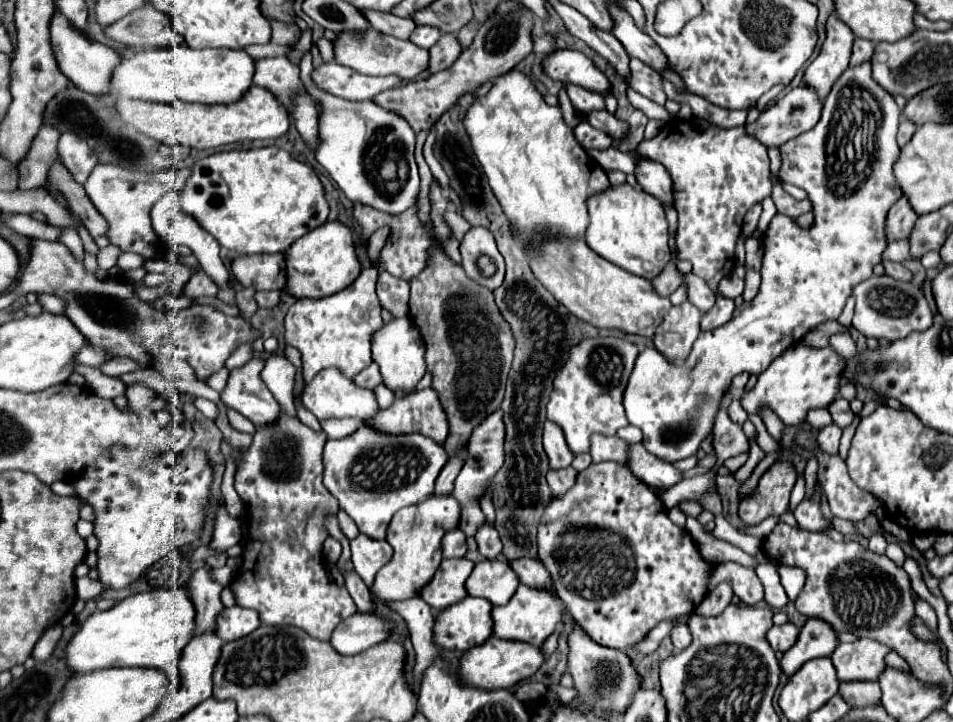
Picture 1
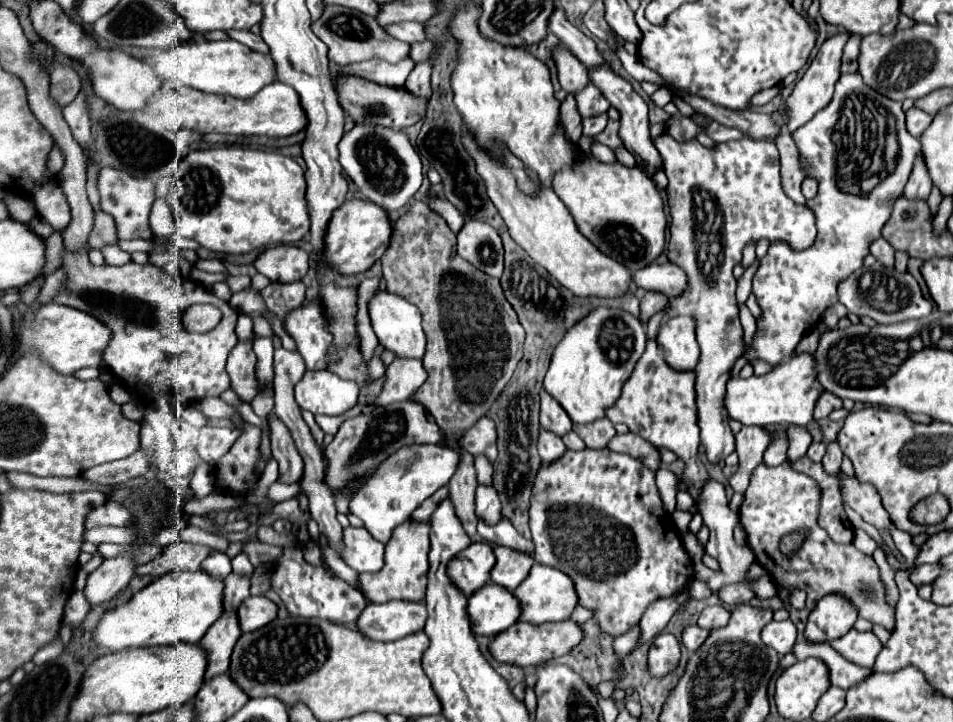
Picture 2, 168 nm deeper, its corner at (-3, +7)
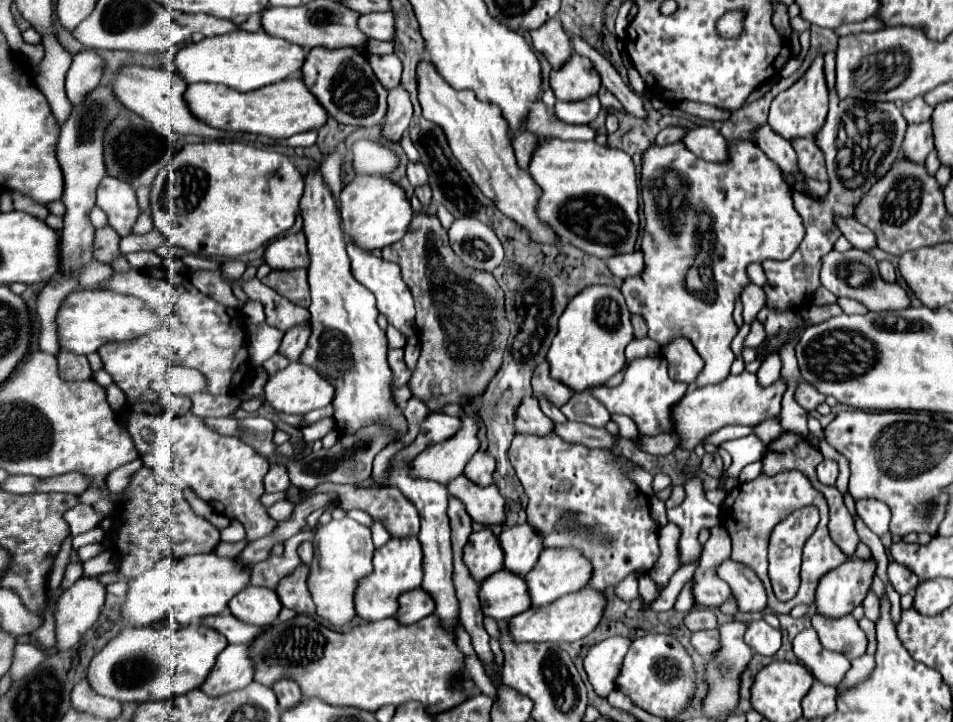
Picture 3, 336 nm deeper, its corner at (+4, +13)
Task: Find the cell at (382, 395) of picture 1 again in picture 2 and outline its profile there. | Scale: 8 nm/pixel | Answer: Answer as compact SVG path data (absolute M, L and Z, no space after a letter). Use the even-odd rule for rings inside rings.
M377 346L377 352L375 352L375 356L373 356L373 360L369 362L369 366L367 366L367 370L369 370L369 376L371 376L371 380L375 382L375 380L379 380L379 378L383 378L383 374L385 374L385 366L379 362L379 358L377 358L377 354L381 354L383 352L383 348L379 348Z

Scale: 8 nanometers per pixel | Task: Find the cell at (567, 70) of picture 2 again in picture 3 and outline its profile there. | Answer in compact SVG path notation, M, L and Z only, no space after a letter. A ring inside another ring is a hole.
M552 18L544 22L540 28L530 30L530 36L532 36L534 50L544 54L554 70L556 66L562 66L566 58L570 58L572 54L570 36L564 32L560 18Z

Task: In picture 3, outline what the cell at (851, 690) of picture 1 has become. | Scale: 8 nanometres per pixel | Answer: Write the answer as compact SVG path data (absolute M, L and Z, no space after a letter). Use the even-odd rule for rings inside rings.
M812 628L802 630L794 638L792 646L794 646L796 658L806 668L810 668L814 678L820 680L822 684L838 686L850 668L850 660L844 658L844 654L836 654L836 652L824 650L824 646L820 646L820 640L816 638L816 630L812 630Z

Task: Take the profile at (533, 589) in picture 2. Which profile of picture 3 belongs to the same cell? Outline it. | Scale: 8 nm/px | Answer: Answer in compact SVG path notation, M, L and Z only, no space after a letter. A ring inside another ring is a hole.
M572 546L544 548L544 552L540 554L538 564L526 574L526 582L528 582L530 594L532 594L532 606L552 604L560 596L580 590L582 586L586 586L590 582L592 574L594 574L594 568L592 568L590 560L580 550L576 550Z

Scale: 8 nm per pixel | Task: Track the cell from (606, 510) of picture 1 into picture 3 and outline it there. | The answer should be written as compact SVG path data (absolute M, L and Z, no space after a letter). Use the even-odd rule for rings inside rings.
M514 434L512 446L508 450L510 462L520 478L530 502L526 508L528 522L544 534L544 546L576 546L594 566L594 576L590 586L604 590L606 586L616 586L634 570L650 570L660 556L658 548L658 526L650 516L648 498L634 486L614 462L614 454L600 448L586 448L582 444L570 444L556 434L534 436L534 434Z

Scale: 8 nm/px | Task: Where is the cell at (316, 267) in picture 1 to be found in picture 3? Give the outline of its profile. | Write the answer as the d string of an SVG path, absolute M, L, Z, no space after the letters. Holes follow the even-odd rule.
M356 176L344 186L340 194L340 204L342 220L346 220L346 234L352 236L352 240L366 250L384 248L398 242L408 232L414 216L404 188L382 176Z

